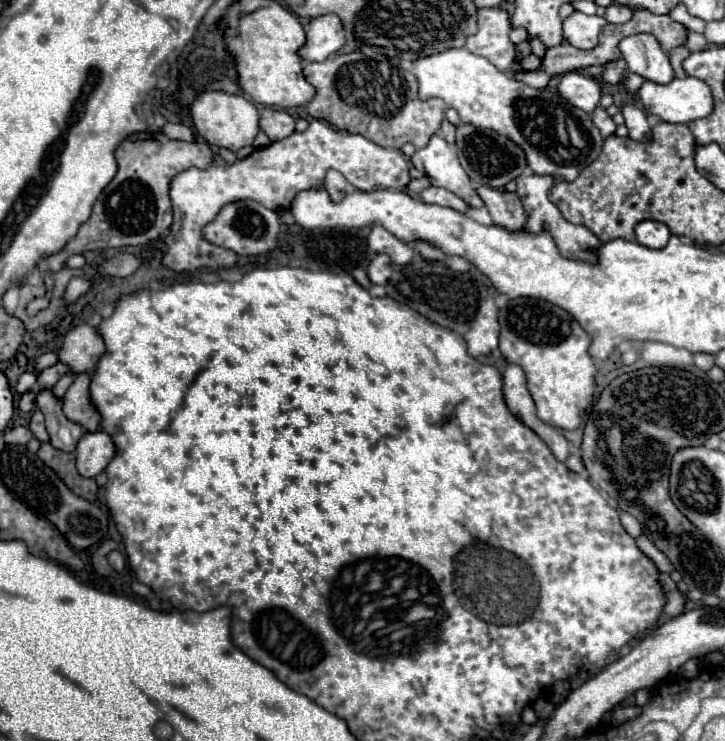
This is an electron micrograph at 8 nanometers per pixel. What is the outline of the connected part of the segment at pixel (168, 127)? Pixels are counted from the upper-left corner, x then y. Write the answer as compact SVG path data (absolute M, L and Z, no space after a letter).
M166 123L161 132L171 139L190 141L190 143L196 141L194 131L188 125L182 125L182 123Z

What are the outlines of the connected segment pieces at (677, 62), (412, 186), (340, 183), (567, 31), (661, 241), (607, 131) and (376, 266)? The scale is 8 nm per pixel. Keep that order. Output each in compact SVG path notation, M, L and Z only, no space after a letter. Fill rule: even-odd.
M682 45L682 47L674 47L674 51L668 53L670 65L672 65L676 77L684 77L684 75L686 75L684 69L682 69L682 61L684 61L688 55L690 55L690 51L688 51L688 47L684 47L684 45Z
M422 177L422 179L412 179L406 189L408 189L408 193L410 193L412 197L418 197L426 187L430 187L430 179L428 179L428 177Z
M330 169L326 173L324 185L326 185L326 189L334 201L340 201L344 197L344 193L350 189L350 183L344 179L344 175L340 171L334 171L334 169Z
M574 11L570 17L564 19L562 25L564 25L562 27L564 41L568 41L578 49L592 49L596 47L598 33L606 25L606 19L598 15L584 15L580 11Z
M642 221L636 225L634 233L636 233L636 241L650 249L662 249L670 239L668 227L658 221Z
M596 107L594 113L592 113L592 123L600 129L602 137L610 137L614 131L616 131L616 123L612 121L612 117L608 117L608 113L602 109L602 107Z
M374 255L368 265L368 275L374 285L386 285L392 275L392 261L388 255Z

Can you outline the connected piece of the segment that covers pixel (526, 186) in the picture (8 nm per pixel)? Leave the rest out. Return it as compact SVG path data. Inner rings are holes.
M520 175L516 179L518 185L518 197L524 205L526 211L526 225L528 231L532 233L540 233L540 231L548 231L558 247L558 251L562 251L562 255L566 255L568 259L582 259L582 261L594 261L594 253L592 249L596 249L600 245L600 241L594 237L592 231L588 231L582 225L572 225L568 223L562 213L558 211L558 207L548 199L548 191L550 187L556 183L556 179L550 179L550 175Z

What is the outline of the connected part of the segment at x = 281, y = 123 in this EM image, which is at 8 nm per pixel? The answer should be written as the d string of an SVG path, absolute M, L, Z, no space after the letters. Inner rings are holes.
M264 109L260 115L260 129L270 137L270 141L286 139L294 131L294 117L286 111Z

